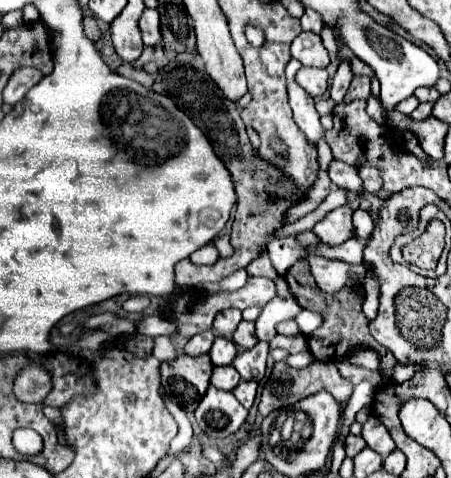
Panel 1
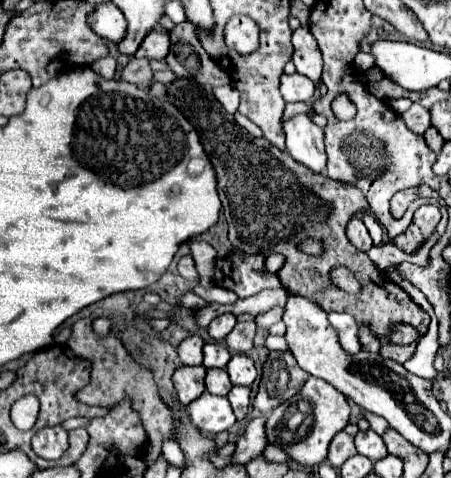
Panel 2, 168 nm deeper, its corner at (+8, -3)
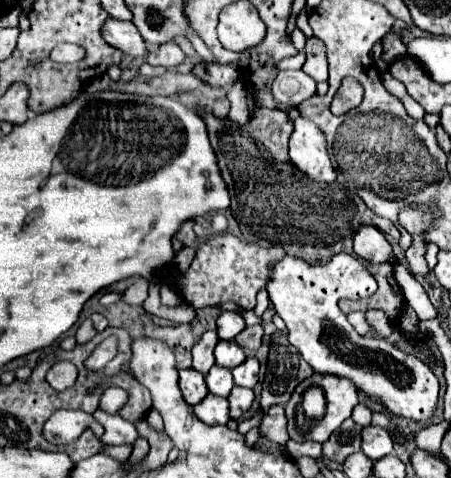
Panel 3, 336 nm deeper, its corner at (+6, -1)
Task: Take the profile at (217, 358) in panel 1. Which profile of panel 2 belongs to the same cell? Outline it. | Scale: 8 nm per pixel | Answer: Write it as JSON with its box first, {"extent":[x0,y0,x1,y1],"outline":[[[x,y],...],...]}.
{"extent":[204,342,230,368],"outline":[[[210,342],[204,346],[204,366],[206,368],[226,368],[230,362],[230,350],[218,342]]]}

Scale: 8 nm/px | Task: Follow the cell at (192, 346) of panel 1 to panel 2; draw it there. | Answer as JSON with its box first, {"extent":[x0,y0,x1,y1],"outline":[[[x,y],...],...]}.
{"extent":[178,336,204,366],"outline":[[[188,336],[186,340],[182,340],[178,346],[178,356],[182,364],[186,366],[202,364],[202,346],[204,346],[204,340],[200,336]]]}

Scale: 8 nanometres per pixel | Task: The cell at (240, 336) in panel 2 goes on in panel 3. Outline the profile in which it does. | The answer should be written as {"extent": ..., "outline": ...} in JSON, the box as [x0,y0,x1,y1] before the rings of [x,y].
{"extent":[234,326,264,350],"outline":[[[246,326],[236,338],[234,342],[244,348],[244,350],[258,350],[260,344],[262,344],[262,336],[264,336],[264,330],[262,326]]]}

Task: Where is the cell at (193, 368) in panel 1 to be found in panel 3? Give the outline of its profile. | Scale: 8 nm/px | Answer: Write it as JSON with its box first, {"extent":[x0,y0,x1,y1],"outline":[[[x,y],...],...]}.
{"extent":[178,368,208,406],"outline":[[[192,368],[180,370],[180,382],[178,384],[180,384],[180,390],[182,390],[186,404],[190,404],[190,406],[196,406],[208,394],[208,388],[204,384],[204,376]]]}

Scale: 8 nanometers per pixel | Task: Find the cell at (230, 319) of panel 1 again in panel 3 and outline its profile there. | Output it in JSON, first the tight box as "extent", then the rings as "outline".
{"extent":[218,312,246,340],"outline":[[[222,312],[220,318],[218,318],[218,336],[220,336],[220,340],[234,340],[244,328],[246,328],[246,322],[236,312]]]}

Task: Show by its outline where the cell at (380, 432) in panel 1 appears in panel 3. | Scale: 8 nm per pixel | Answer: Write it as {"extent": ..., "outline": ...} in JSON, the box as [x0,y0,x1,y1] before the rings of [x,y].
{"extent":[362,426,392,460],"outline":[[[366,426],[362,430],[362,452],[370,458],[370,460],[380,460],[384,456],[388,456],[392,452],[392,436],[390,432],[386,432],[386,428],[380,426]]]}

